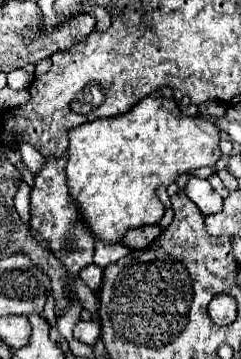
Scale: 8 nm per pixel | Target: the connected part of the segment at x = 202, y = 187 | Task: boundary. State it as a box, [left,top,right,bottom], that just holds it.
[184,178,222,216]

